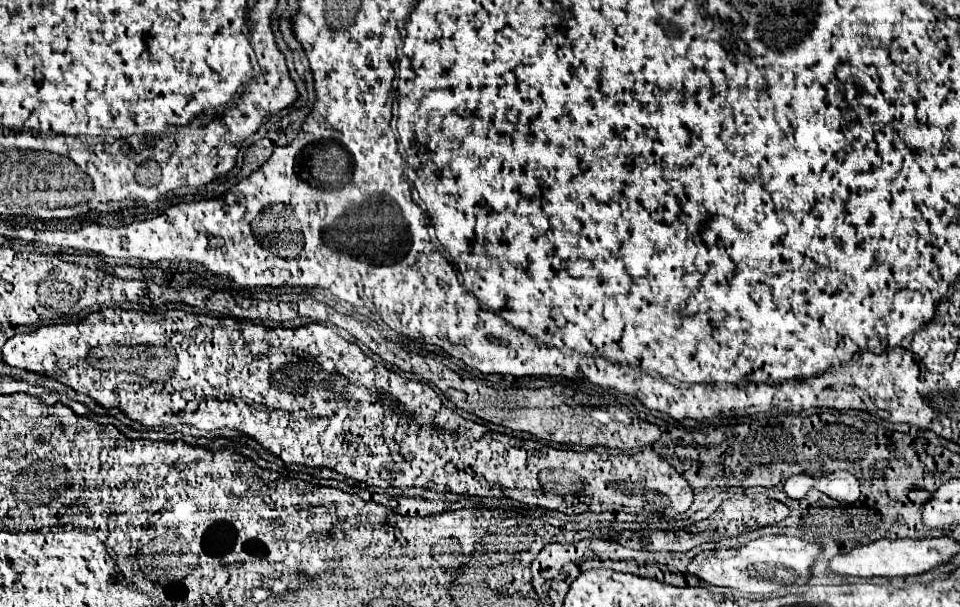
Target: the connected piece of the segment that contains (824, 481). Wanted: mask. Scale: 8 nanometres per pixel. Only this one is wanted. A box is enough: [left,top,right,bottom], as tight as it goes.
[815,471,861,505]

